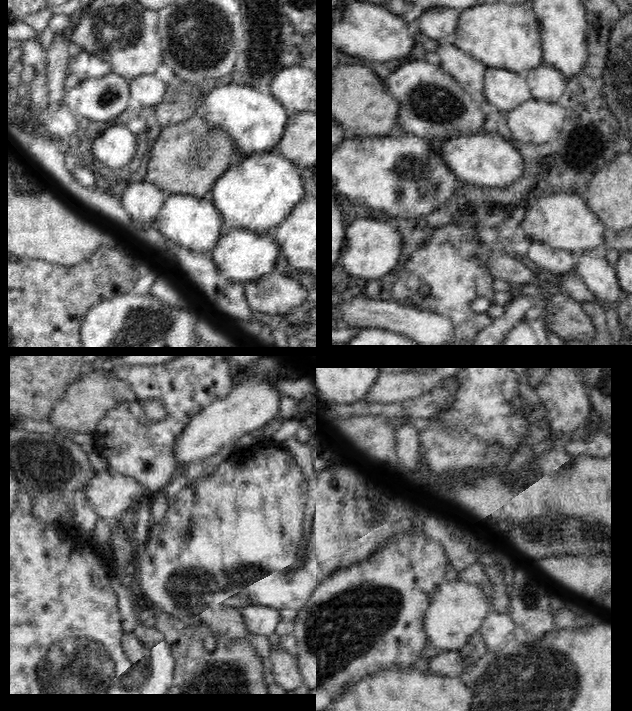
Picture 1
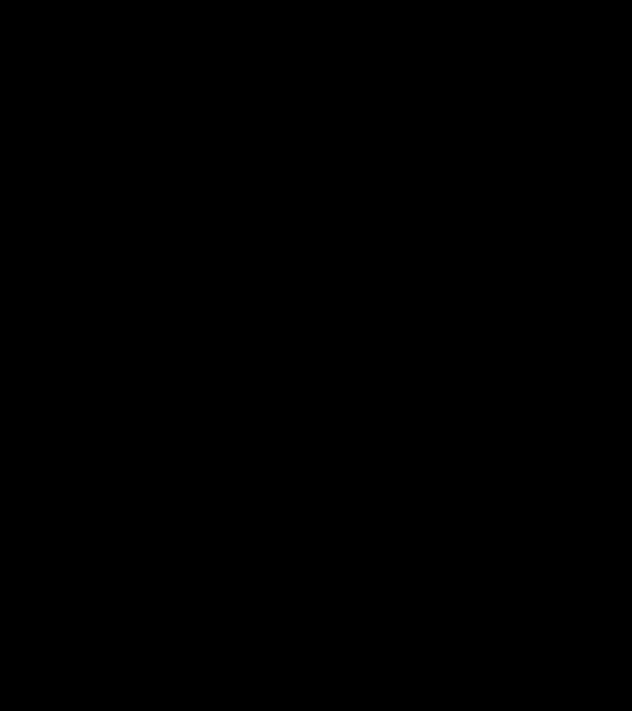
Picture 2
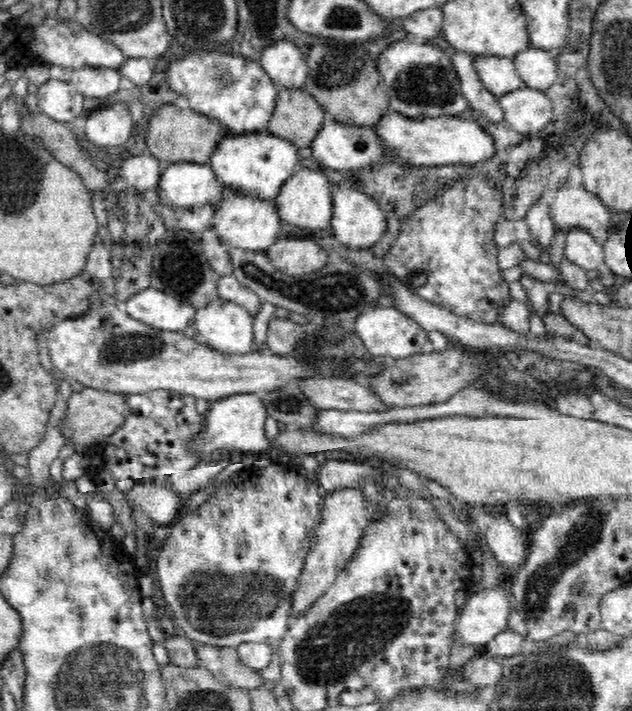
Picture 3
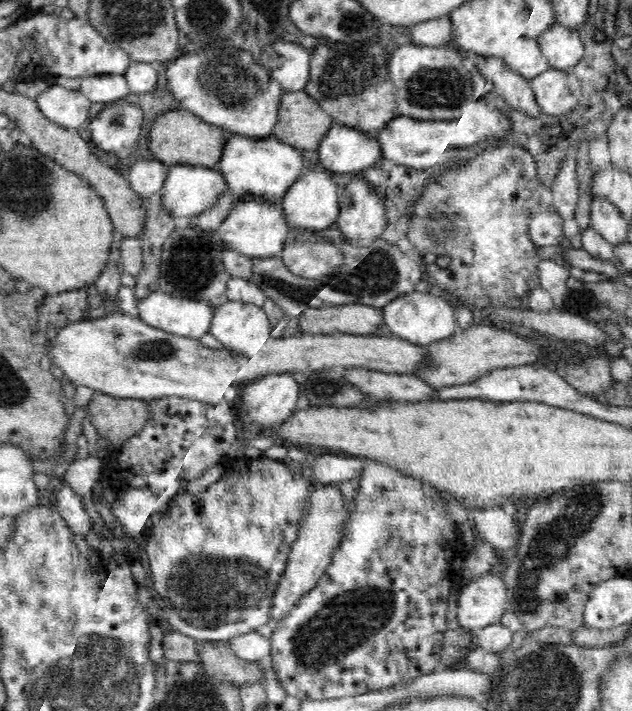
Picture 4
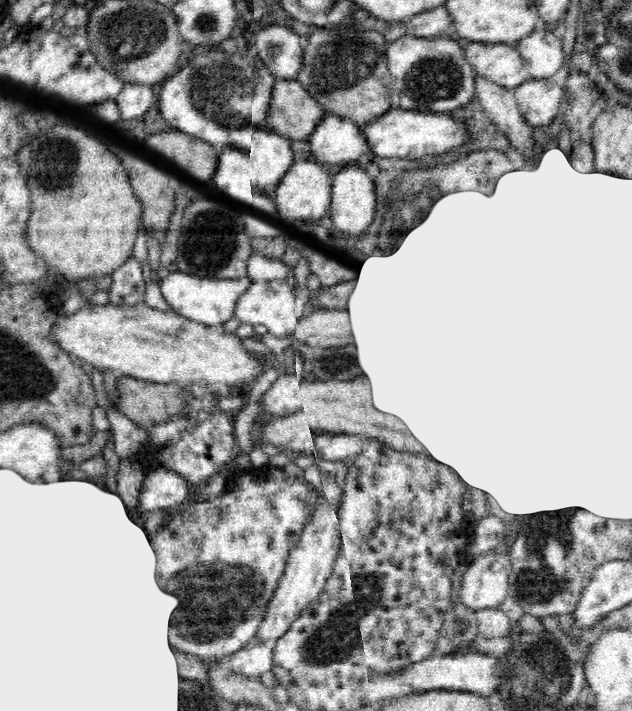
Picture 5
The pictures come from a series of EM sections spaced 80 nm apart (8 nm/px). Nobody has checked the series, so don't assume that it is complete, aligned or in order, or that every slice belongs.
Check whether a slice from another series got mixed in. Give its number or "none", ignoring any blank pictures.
none

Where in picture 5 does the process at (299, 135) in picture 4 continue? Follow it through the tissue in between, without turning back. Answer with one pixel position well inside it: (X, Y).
(292, 114)

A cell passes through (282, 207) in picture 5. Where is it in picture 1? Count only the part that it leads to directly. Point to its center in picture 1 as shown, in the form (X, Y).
(309, 236)

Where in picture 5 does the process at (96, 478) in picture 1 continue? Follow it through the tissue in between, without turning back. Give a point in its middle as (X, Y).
(163, 490)

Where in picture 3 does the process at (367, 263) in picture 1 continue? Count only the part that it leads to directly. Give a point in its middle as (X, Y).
(356, 221)

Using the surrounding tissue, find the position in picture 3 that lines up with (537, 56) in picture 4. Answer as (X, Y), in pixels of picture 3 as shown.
(510, 71)

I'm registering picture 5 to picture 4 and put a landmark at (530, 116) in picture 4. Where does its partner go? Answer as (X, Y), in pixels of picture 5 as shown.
(511, 130)

